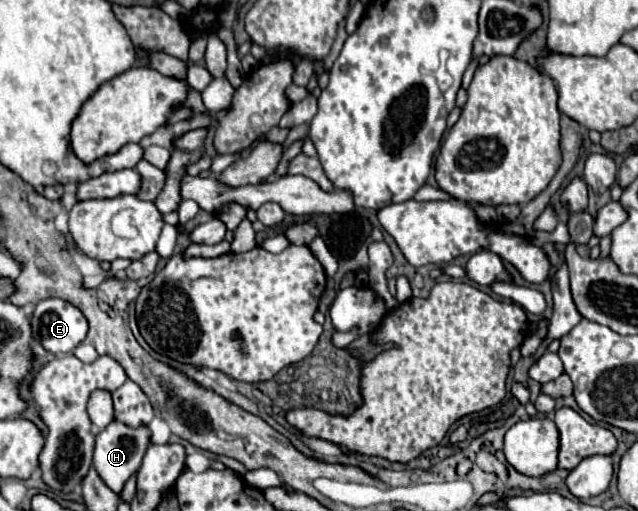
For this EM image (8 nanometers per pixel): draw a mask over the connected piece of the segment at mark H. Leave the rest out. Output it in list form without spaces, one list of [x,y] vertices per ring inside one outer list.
[[[112,421],[108,427],[104,427],[98,435],[96,435],[96,445],[94,445],[94,459],[92,465],[98,471],[100,479],[104,479],[104,483],[108,483],[108,487],[112,487],[112,491],[116,491],[116,495],[122,493],[126,481],[132,477],[132,473],[140,467],[142,457],[146,453],[150,441],[150,431],[148,427],[140,427],[140,429],[132,429],[126,427],[124,423]]]

